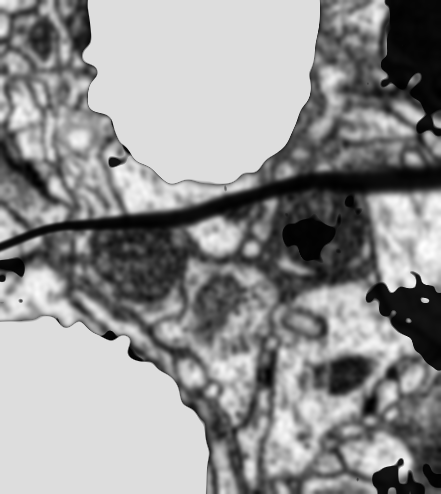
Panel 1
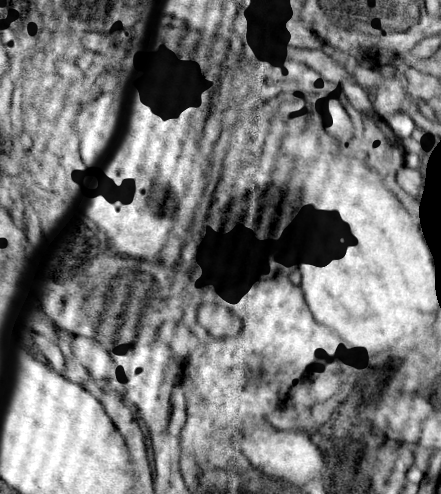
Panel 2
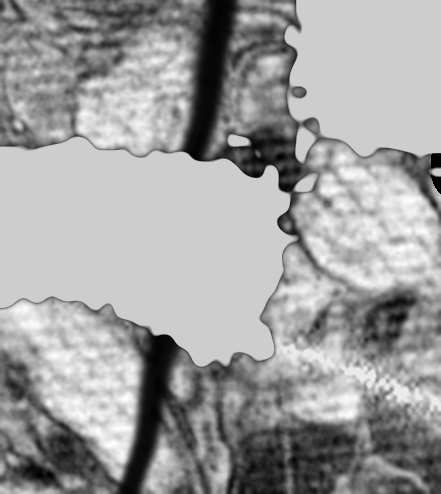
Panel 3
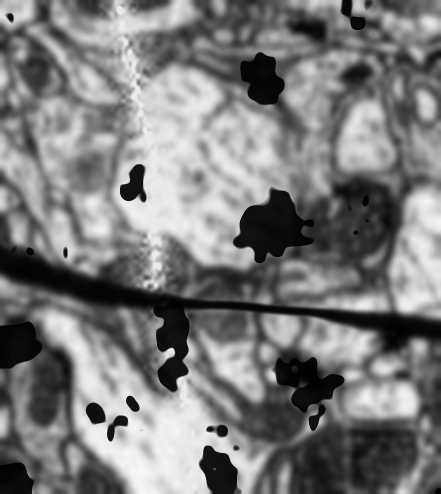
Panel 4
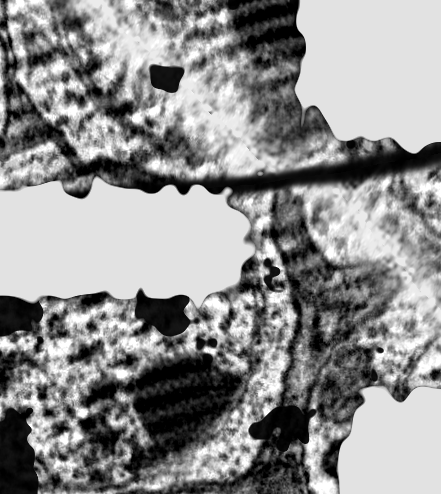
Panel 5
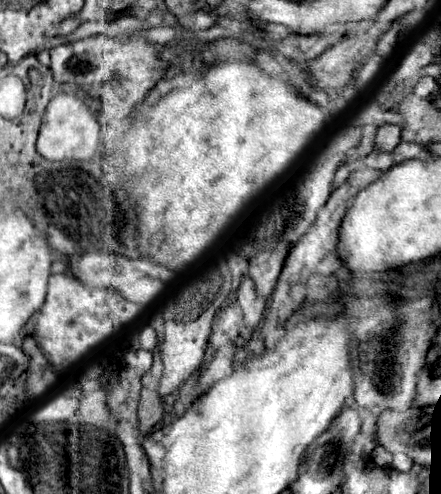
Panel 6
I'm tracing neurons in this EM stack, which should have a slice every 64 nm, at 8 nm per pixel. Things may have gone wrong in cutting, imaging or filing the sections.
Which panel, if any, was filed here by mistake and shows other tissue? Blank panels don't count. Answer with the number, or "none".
5

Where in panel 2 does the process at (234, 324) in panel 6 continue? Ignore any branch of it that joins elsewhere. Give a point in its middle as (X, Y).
(93, 355)

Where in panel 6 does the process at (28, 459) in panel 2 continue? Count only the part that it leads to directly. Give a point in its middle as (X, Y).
(233, 452)

